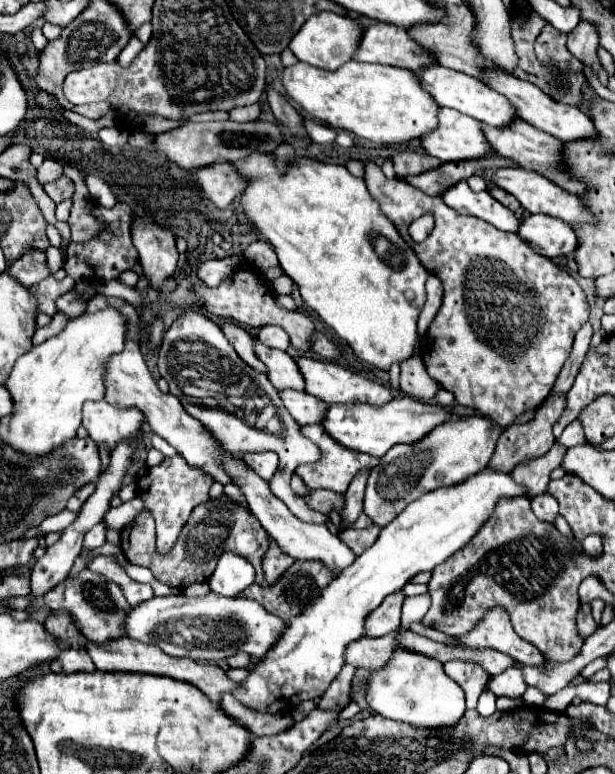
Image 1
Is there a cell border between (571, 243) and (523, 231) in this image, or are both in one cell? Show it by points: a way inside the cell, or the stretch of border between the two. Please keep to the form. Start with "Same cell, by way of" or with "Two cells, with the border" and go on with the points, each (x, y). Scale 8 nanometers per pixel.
Same cell, by way of (569, 237)

